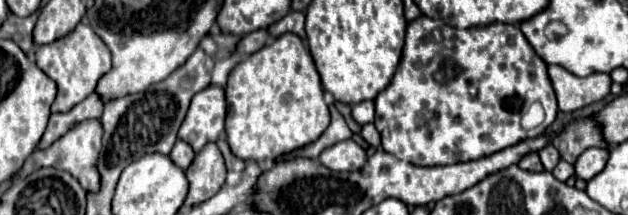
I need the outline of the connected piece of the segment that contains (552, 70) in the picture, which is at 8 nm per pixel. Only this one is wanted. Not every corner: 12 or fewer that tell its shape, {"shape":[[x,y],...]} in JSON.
{"shape":[[548,65],[558,109],[566,113],[602,101],[608,73],[576,77]]}

